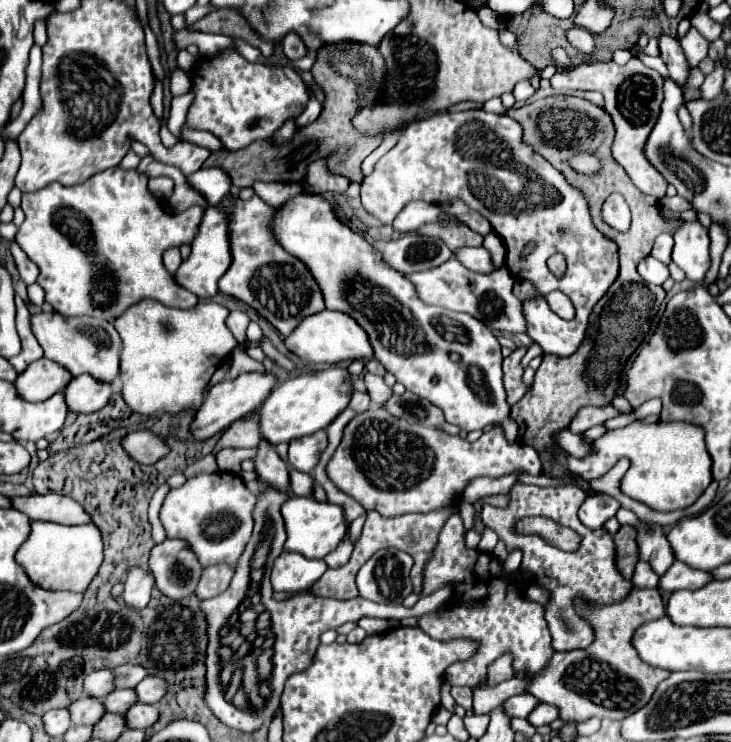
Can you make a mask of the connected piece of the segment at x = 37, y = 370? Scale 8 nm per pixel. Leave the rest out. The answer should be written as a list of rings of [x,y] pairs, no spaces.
[[[39,358],[23,374],[19,374],[15,386],[29,402],[43,402],[43,398],[51,398],[51,394],[63,392],[71,378],[73,376],[67,368],[47,358]]]

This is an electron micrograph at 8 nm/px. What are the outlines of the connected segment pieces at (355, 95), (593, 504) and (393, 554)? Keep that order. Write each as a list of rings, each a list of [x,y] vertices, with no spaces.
[[[353,42],[323,44],[317,52],[317,60],[311,68],[311,74],[313,74],[317,86],[321,86],[321,90],[325,94],[323,110],[313,124],[309,124],[305,128],[297,128],[297,134],[293,136],[293,140],[289,140],[281,146],[273,144],[271,140],[263,140],[263,142],[253,142],[251,146],[247,146],[239,152],[227,152],[227,150],[211,152],[211,156],[207,158],[207,162],[203,166],[205,168],[217,166],[217,168],[227,170],[233,186],[237,186],[237,188],[253,188],[253,184],[259,180],[261,182],[303,182],[305,172],[297,170],[297,166],[303,160],[313,162],[319,158],[327,158],[327,168],[333,170],[333,164],[337,164],[341,160],[341,156],[345,154],[347,142],[353,142],[353,144],[359,144],[359,150],[351,150],[351,160],[341,168],[343,170],[341,176],[347,176],[349,184],[353,184],[353,182],[361,184],[363,160],[385,140],[387,134],[379,132],[375,136],[367,136],[361,130],[355,130],[351,120],[357,110],[377,102],[379,90],[381,90],[381,80],[387,74],[385,60],[379,54],[377,46],[359,44],[359,48],[357,48],[357,46],[353,46]]]
[[[591,494],[579,508],[579,520],[587,528],[595,530],[595,528],[601,528],[609,518],[613,518],[619,508],[621,504],[609,494]]]
[[[395,548],[379,550],[379,554],[375,554],[357,574],[359,596],[379,604],[401,604],[413,592],[411,576],[409,576],[411,566],[413,566],[413,560],[409,558],[409,554],[403,554],[401,550],[395,550]]]

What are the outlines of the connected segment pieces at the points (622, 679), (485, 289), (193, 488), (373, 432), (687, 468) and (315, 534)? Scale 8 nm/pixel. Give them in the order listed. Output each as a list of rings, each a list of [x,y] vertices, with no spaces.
[[[657,588],[651,590],[633,590],[627,602],[617,606],[599,606],[599,610],[587,610],[583,602],[575,602],[577,610],[591,614],[591,626],[595,626],[595,642],[587,650],[575,652],[557,652],[551,656],[547,668],[537,674],[513,672],[517,678],[527,678],[527,692],[539,698],[539,702],[559,706],[561,718],[565,720],[587,720],[591,716],[623,720],[635,710],[643,708],[657,684],[667,678],[671,672],[655,668],[647,662],[641,666],[641,658],[631,642],[635,630],[649,620],[657,620],[665,614],[665,604]]]
[[[457,258],[447,260],[443,266],[435,270],[427,270],[423,274],[409,276],[415,282],[415,288],[423,302],[441,306],[455,312],[467,312],[479,318],[485,326],[499,330],[499,332],[527,332],[527,320],[523,312],[523,302],[513,294],[515,278],[511,272],[491,272],[491,274],[477,274],[467,270]]]
[[[229,472],[199,474],[195,478],[189,478],[181,488],[173,488],[167,494],[163,508],[161,508],[161,522],[163,522],[169,538],[183,538],[189,542],[189,546],[195,550],[195,554],[199,554],[199,562],[203,562],[205,568],[219,564],[219,562],[237,566],[239,554],[243,552],[243,546],[251,538],[253,504],[255,504],[255,496],[243,486],[243,482],[237,474],[229,474]]]
[[[375,404],[345,426],[341,444],[325,466],[329,480],[341,492],[353,496],[365,510],[379,510],[379,514],[387,518],[395,514],[437,510],[459,498],[471,478],[499,478],[515,470],[541,474],[543,464],[535,448],[521,442],[509,442],[501,426],[493,426],[489,432],[483,432],[479,440],[467,442],[465,438],[451,436],[443,430],[409,424]]]
[[[633,422],[625,428],[611,430],[593,442],[593,454],[585,460],[567,456],[569,470],[585,482],[601,478],[615,466],[621,456],[631,458],[631,468],[621,478],[621,492],[633,500],[647,504],[659,512],[673,512],[689,508],[711,484],[711,456],[705,446],[703,426],[691,422]]]
[[[295,496],[283,504],[281,514],[285,518],[285,528],[287,528],[285,550],[299,552],[305,558],[325,558],[329,552],[333,552],[339,546],[339,542],[347,534],[345,512],[341,506],[331,502],[317,502],[311,496]]]

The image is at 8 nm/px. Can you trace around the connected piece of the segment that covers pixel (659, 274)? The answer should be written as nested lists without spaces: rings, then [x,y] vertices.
[[[647,256],[639,262],[639,274],[643,276],[643,280],[647,280],[649,284],[663,284],[669,278],[669,270],[667,266],[663,266],[659,260],[655,260],[653,256]]]

